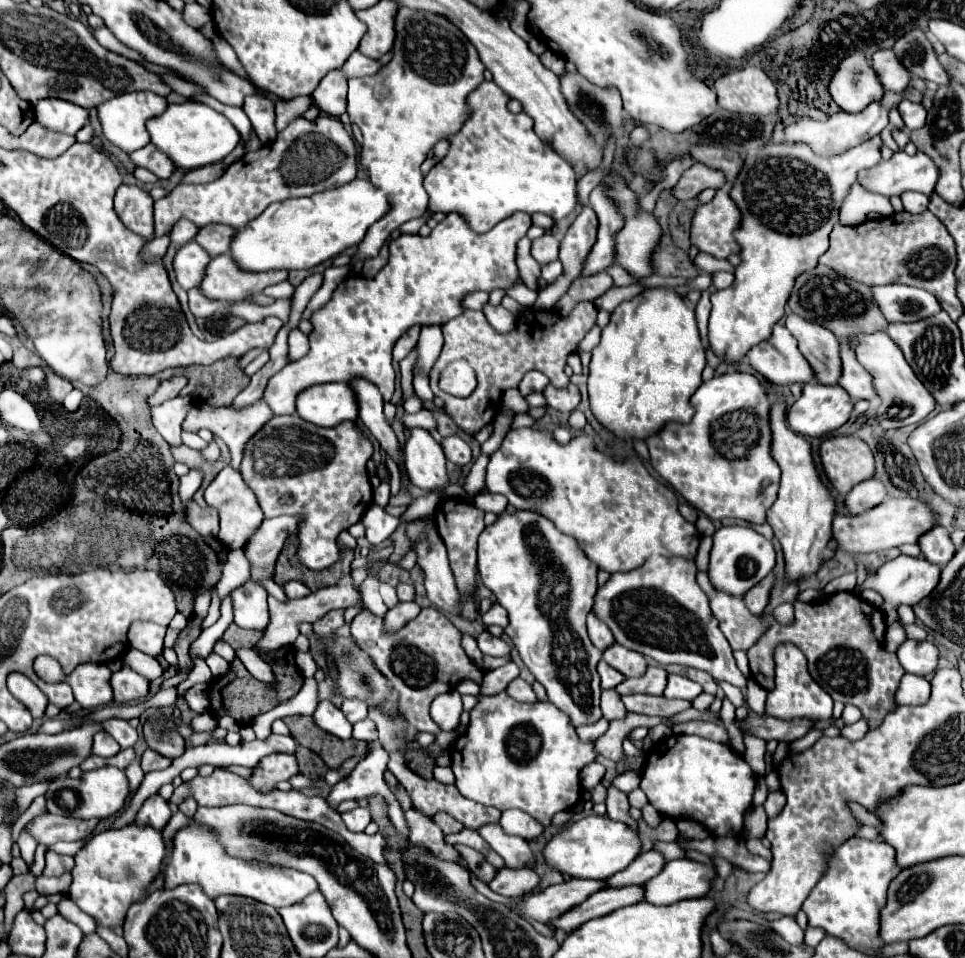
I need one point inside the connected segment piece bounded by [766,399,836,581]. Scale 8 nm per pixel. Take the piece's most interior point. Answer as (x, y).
(801, 517)

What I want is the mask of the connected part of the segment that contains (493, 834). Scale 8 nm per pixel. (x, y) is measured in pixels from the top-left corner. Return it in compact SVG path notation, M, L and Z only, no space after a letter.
M486 825L478 829L478 833L490 843L490 847L504 857L506 867L510 869L522 869L522 867L534 867L536 857L530 851L528 843L522 837L512 837L502 831L500 825Z

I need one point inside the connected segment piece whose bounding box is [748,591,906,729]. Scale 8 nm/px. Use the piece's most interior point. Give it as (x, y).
(842, 637)

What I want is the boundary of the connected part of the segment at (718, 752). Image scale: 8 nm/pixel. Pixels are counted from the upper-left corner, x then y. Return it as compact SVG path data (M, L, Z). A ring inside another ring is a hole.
M670 735L648 751L640 787L658 813L674 821L698 821L716 837L736 837L742 835L744 815L752 805L756 775L728 745L698 735Z

